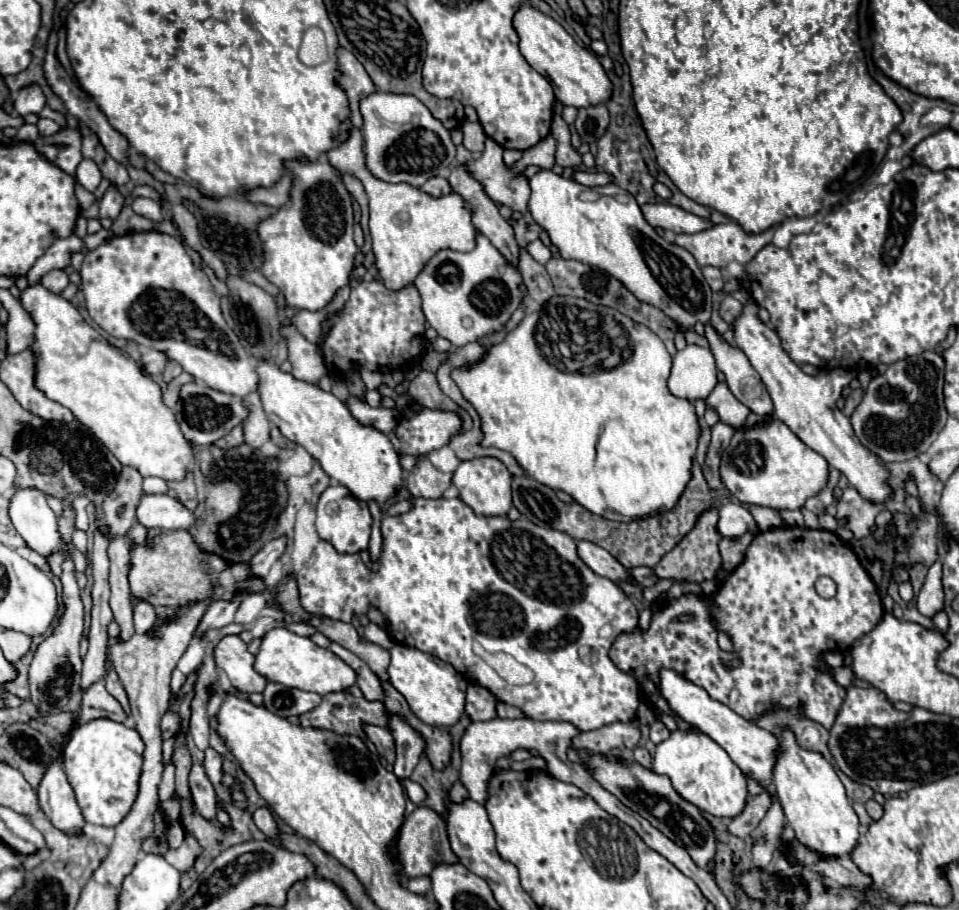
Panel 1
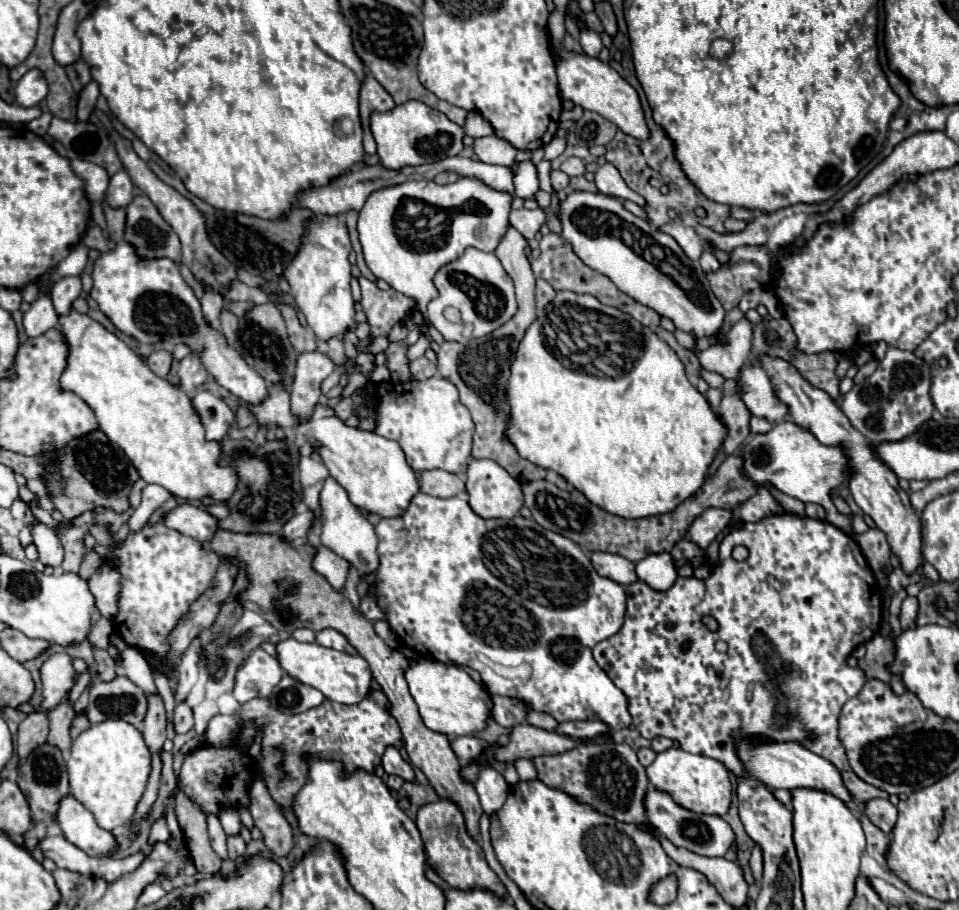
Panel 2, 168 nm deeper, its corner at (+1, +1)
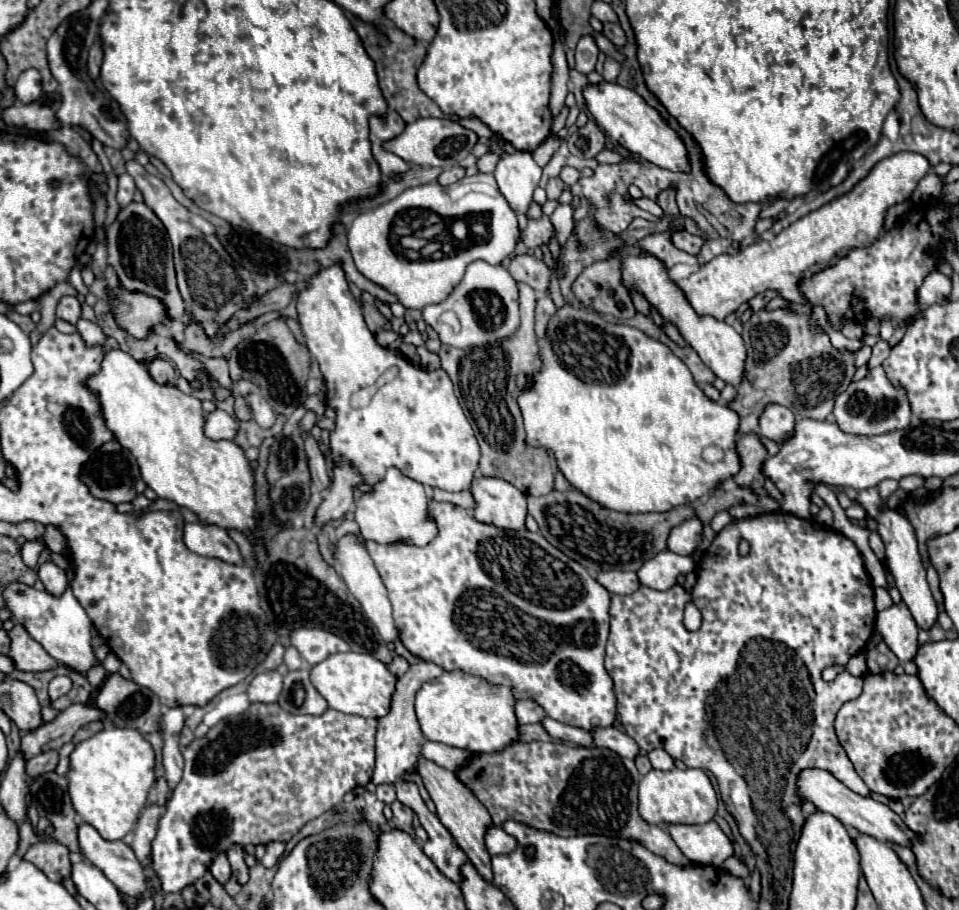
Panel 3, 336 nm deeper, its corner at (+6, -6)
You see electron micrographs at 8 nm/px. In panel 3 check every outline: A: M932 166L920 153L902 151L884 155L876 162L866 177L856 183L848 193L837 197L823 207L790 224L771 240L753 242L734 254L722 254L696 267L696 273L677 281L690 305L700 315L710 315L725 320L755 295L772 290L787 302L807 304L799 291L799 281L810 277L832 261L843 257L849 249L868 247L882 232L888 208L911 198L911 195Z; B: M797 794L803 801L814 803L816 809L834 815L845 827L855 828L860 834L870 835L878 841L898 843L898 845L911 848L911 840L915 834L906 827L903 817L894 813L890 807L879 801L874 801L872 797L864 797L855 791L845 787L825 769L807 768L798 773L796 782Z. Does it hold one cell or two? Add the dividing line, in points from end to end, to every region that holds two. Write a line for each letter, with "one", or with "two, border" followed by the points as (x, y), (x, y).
A: one
B: one

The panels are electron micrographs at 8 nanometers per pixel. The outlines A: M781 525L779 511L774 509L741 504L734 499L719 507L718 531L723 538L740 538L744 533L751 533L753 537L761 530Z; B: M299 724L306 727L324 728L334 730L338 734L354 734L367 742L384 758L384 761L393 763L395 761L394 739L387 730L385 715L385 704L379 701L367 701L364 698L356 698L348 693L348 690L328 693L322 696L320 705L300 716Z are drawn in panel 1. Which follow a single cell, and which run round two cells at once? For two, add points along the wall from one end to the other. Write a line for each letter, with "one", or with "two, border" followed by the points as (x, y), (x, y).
A: two, border (742, 505), (752, 514), (761, 529)
B: two, border (386, 728), (378, 724), (366, 722), (362, 726), (362, 732), (367, 739)

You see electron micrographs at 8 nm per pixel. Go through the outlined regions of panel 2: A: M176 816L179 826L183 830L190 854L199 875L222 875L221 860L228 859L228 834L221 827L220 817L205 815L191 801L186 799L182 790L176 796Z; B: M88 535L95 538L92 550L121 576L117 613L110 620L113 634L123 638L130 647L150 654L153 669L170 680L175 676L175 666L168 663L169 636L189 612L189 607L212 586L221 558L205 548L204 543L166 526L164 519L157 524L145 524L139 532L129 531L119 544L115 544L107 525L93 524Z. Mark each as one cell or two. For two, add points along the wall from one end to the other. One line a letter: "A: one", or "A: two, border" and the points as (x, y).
A: two, border (206, 815), (210, 846), (221, 859)
B: one

